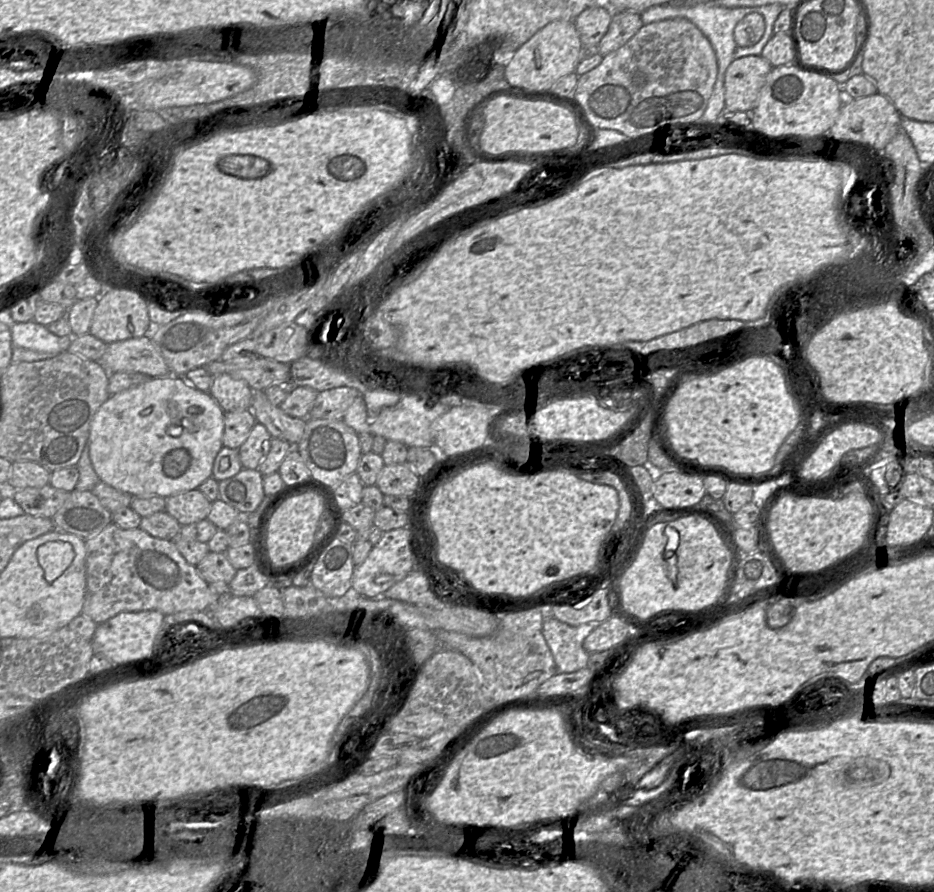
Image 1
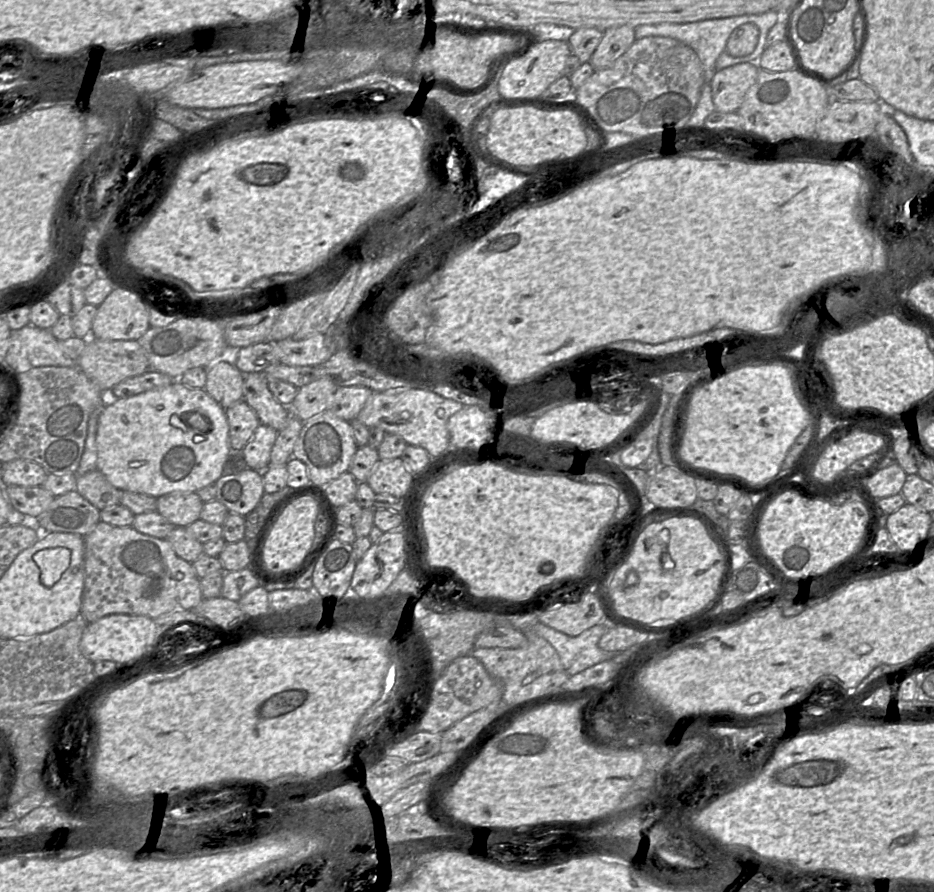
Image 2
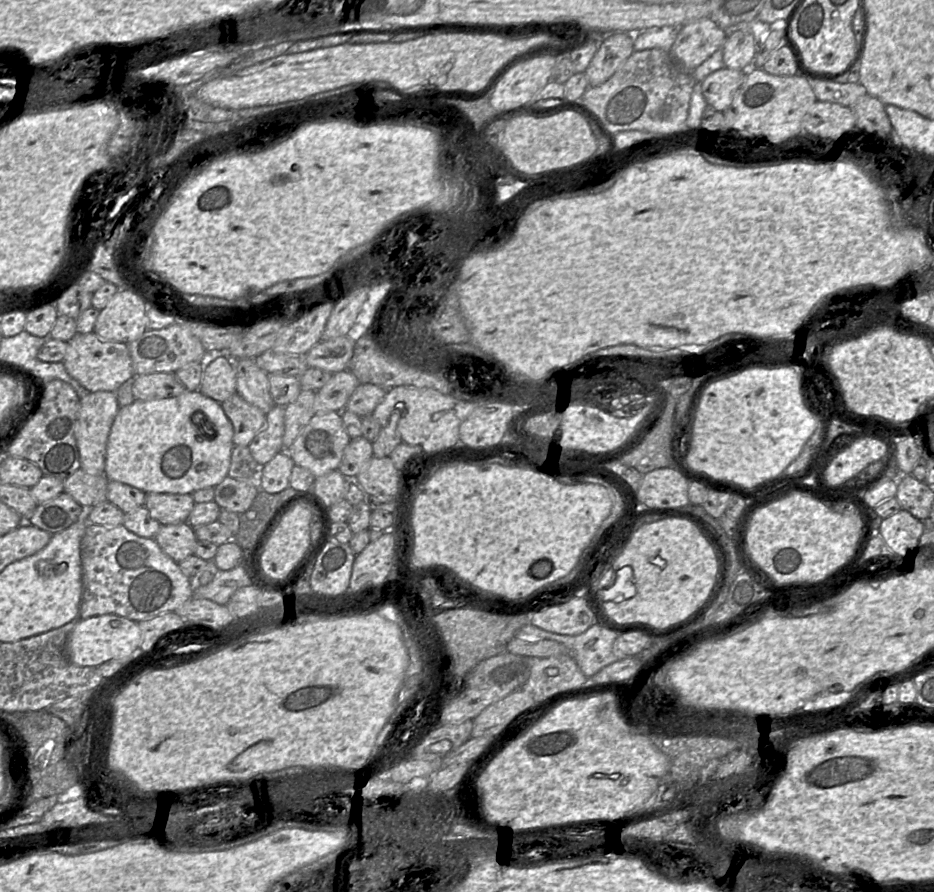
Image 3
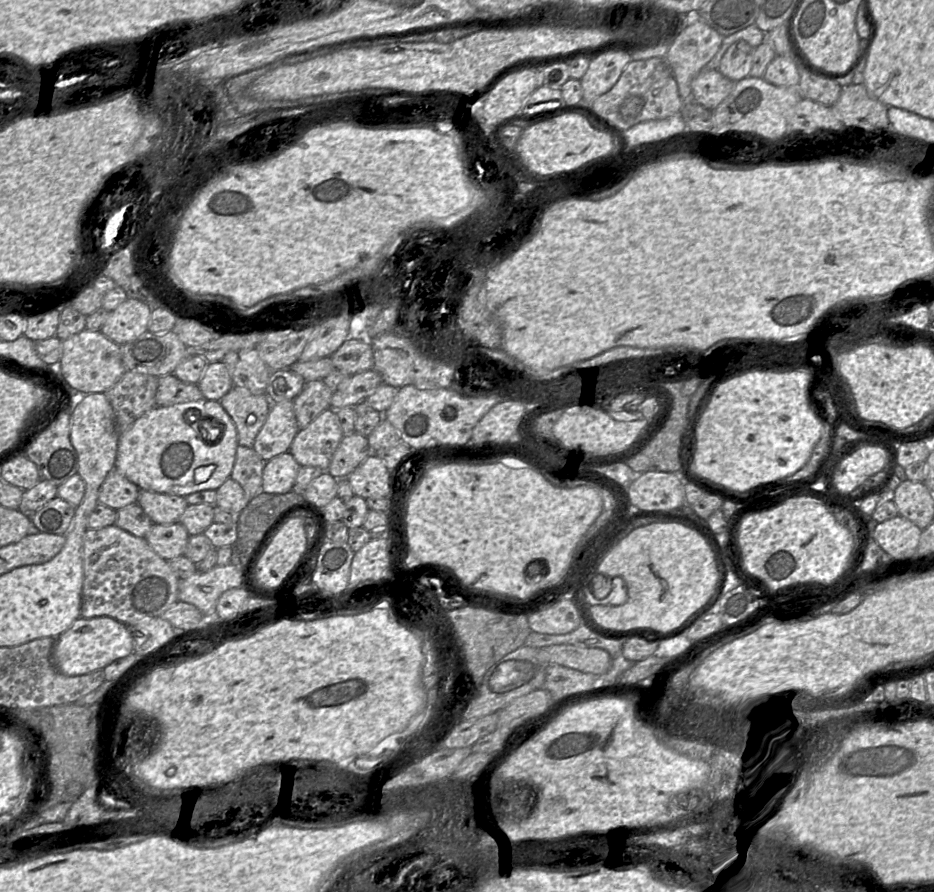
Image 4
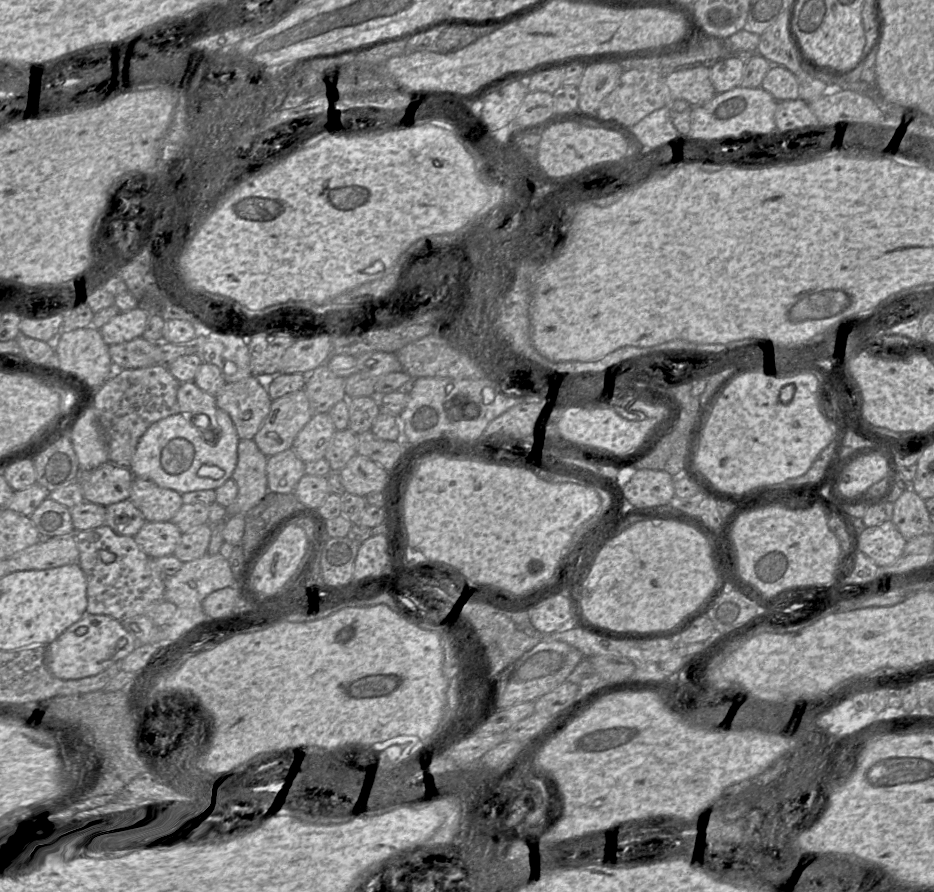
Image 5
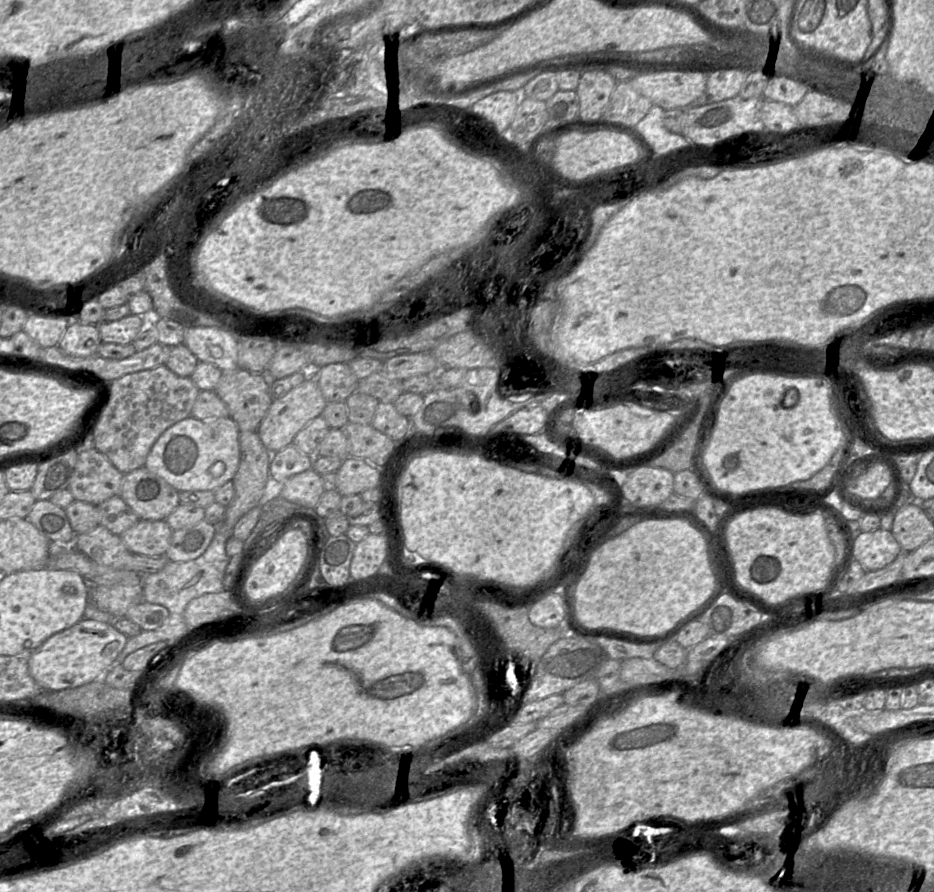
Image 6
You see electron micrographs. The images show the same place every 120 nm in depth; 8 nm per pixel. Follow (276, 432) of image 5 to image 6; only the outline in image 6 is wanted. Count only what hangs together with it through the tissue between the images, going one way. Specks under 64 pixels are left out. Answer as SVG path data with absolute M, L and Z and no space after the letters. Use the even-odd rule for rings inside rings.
M308 375L302 384L290 390L283 397L273 400L266 416L257 428L262 444L271 453L276 453L291 445L295 436L308 423L322 414L326 404L315 378Z

